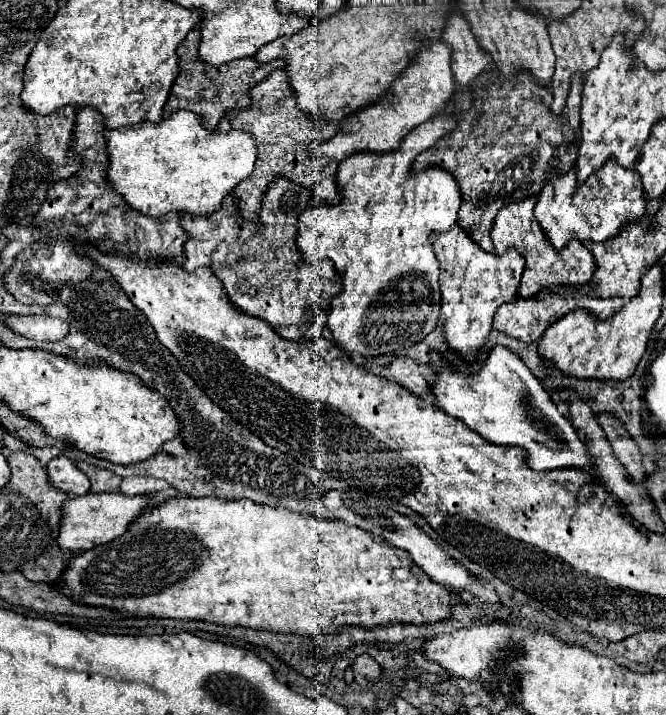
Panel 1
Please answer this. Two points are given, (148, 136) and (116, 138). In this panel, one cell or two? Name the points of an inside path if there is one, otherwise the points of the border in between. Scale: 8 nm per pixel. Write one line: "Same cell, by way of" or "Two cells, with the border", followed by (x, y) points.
Same cell, by way of (133, 141)

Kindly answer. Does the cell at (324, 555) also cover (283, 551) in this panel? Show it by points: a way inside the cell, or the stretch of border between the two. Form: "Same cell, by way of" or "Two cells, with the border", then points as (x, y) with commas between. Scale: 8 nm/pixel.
Same cell, by way of (322, 548)

